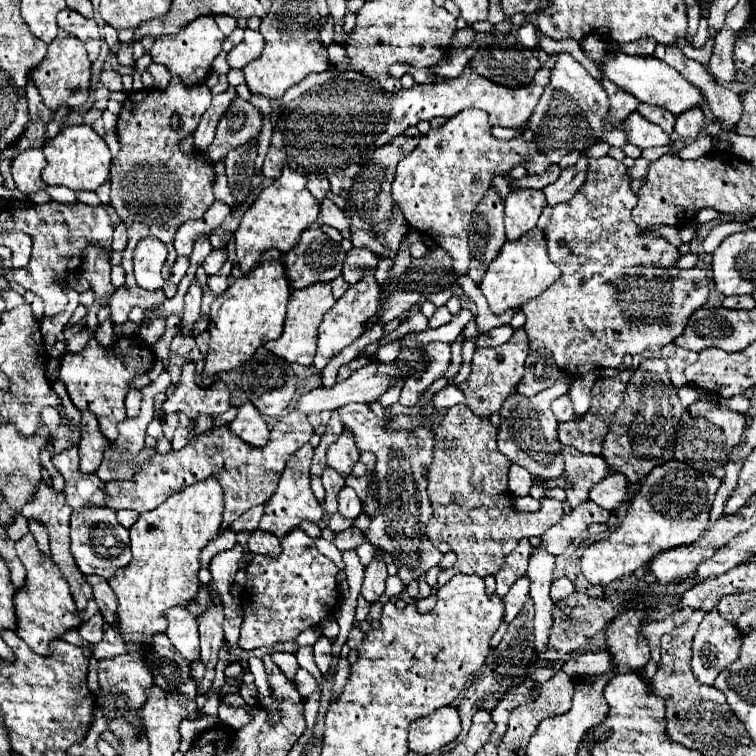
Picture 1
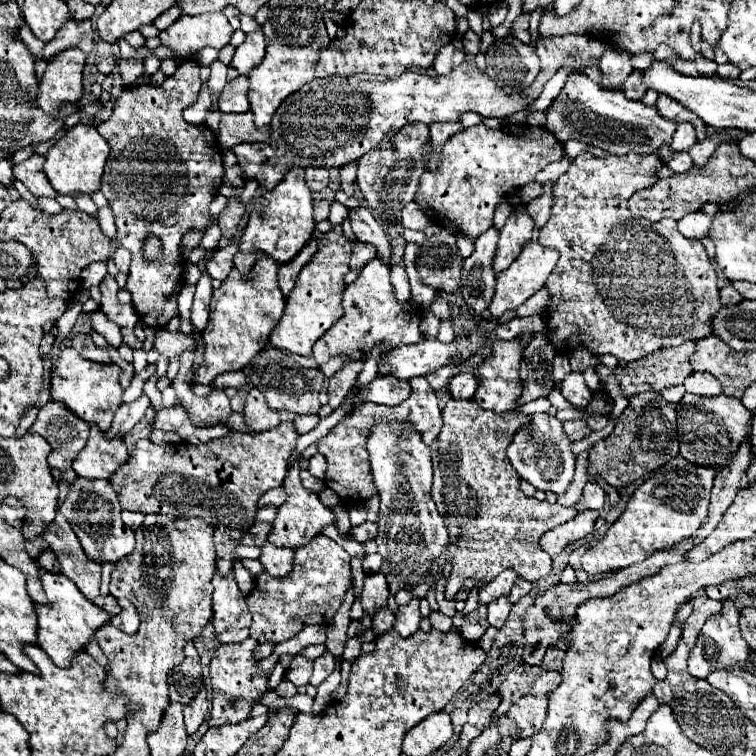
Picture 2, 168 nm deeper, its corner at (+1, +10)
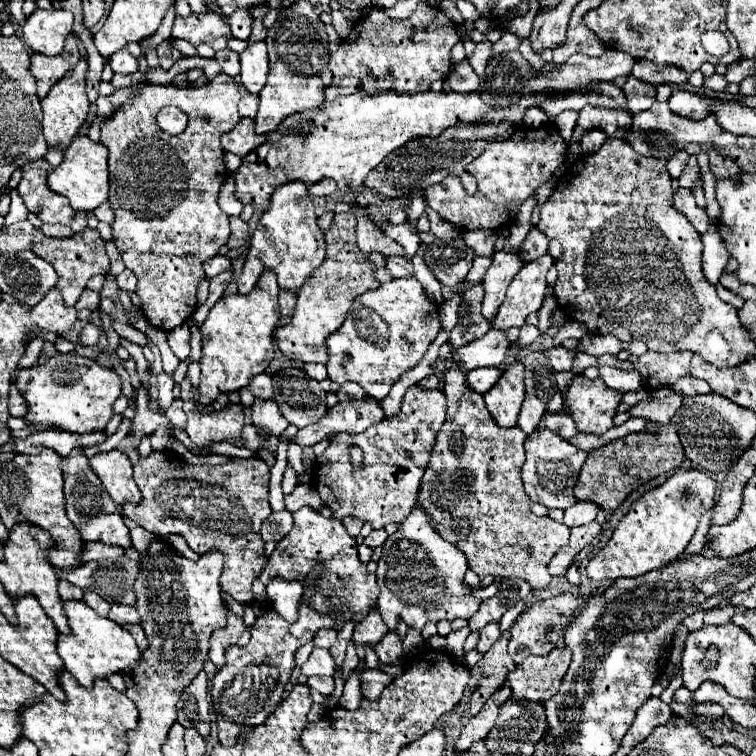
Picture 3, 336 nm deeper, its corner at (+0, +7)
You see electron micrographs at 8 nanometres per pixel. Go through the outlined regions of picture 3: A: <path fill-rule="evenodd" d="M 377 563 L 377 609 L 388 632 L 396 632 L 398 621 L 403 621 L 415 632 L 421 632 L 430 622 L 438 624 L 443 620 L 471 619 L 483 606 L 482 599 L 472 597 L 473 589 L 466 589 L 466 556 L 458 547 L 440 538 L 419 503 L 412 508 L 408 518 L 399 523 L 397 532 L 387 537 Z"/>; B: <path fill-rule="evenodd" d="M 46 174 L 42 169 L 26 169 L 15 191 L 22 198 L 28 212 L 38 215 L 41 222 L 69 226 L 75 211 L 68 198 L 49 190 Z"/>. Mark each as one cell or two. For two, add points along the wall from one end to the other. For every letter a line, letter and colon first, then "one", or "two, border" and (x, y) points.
A: one
B: one

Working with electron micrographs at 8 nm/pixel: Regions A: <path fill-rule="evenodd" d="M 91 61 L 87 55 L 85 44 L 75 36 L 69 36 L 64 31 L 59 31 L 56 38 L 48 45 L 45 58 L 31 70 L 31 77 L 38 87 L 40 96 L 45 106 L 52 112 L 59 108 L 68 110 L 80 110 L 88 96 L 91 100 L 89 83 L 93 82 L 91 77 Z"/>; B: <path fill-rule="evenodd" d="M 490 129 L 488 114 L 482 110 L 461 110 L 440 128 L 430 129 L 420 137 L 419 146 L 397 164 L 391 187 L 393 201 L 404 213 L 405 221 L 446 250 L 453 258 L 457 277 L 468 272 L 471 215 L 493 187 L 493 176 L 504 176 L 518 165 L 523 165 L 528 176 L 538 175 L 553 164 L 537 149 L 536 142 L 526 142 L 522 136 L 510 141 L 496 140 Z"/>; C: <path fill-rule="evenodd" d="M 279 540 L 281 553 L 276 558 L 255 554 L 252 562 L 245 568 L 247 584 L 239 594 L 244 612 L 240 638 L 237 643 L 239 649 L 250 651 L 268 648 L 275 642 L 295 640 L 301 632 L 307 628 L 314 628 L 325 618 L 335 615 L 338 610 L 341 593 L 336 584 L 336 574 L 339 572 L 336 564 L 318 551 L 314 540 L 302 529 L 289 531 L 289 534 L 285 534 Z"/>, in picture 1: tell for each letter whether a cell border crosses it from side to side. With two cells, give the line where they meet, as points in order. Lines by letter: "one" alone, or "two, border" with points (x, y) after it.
A: one
B: one
C: one

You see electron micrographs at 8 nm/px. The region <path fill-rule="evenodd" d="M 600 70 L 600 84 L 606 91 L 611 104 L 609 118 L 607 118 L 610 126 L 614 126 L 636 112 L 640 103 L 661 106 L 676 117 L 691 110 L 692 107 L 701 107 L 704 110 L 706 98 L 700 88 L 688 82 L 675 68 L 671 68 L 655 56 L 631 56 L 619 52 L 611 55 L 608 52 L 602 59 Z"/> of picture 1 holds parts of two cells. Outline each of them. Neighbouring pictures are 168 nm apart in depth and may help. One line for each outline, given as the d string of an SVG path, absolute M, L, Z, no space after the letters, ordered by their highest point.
M608 52L602 59L600 70L605 77L609 78L609 81L615 82L625 93L632 94L637 101L666 108L676 117L691 110L692 107L701 107L704 110L706 98L700 88L688 82L675 68L671 68L666 62L655 56L631 56L619 52L611 55Z
M603 73L600 74L600 84L606 91L608 99L611 104L611 110L607 121L610 126L614 126L623 119L628 118L630 114L636 112L638 105L641 103L637 101L637 98L632 97L632 94L625 93L621 90L615 82L609 81L608 77L605 77Z

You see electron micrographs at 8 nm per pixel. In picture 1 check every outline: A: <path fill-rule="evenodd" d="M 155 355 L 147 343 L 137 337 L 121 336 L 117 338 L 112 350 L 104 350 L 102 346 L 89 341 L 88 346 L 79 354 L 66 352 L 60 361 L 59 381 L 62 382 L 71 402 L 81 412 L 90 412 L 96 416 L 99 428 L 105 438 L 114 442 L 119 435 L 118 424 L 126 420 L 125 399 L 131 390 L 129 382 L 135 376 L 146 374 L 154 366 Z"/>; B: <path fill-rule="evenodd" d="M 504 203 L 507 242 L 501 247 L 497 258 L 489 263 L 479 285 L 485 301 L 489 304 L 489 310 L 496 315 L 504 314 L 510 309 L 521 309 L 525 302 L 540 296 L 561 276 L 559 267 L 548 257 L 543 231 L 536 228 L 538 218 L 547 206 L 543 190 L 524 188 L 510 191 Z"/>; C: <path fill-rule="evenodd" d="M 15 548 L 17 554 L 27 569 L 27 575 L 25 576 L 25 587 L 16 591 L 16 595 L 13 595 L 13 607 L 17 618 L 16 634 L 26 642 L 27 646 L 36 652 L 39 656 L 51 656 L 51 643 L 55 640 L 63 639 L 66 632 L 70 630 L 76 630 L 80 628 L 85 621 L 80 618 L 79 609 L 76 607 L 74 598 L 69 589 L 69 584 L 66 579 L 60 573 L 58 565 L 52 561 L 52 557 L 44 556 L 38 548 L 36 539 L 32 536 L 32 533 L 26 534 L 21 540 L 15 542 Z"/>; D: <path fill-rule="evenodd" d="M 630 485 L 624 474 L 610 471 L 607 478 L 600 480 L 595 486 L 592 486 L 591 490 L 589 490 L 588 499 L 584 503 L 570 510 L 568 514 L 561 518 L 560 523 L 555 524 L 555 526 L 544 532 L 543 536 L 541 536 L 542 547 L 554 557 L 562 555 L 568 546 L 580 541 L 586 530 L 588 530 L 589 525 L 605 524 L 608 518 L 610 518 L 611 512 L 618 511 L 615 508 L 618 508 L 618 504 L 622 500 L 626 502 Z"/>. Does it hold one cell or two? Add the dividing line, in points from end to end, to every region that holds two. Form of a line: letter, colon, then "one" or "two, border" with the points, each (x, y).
A: one
B: two, border (535, 227), (529, 229), (519, 238), (507, 241)
C: one
D: two, border (586, 499), (590, 499), (611, 511)

